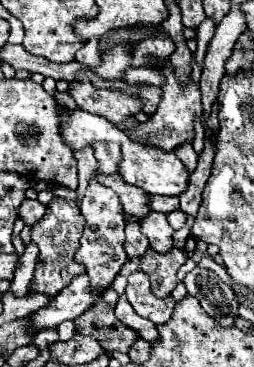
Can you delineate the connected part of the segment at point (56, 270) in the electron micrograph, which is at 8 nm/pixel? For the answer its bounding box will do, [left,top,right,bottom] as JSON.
[29,198,85,296]

